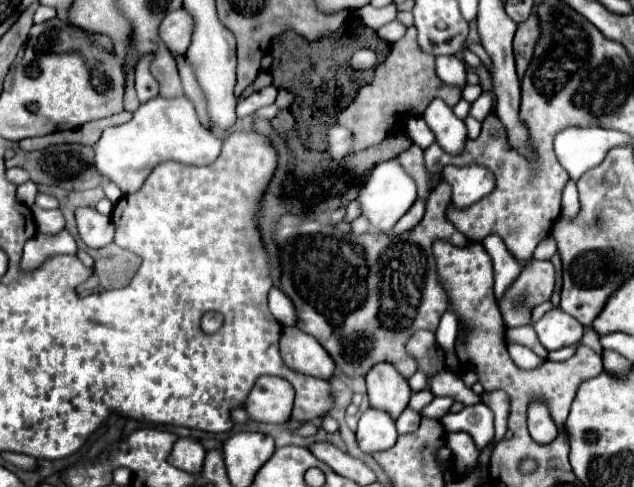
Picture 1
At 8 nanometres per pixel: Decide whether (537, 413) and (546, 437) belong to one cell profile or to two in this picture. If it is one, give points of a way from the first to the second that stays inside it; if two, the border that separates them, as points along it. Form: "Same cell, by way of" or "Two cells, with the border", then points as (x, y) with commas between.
Same cell, by way of (546, 422)

